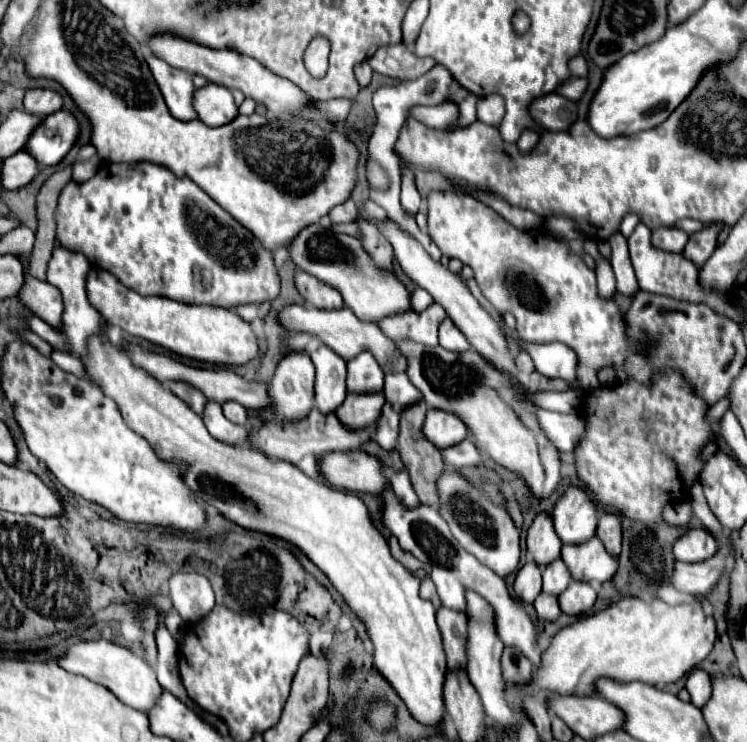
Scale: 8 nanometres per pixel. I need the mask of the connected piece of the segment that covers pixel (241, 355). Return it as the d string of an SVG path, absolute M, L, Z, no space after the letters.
M90 268L90 278L86 278L86 294L102 318L118 324L124 332L172 350L174 354L232 366L246 364L258 356L258 338L250 330L250 324L232 310L216 306L190 306L160 296L144 298L122 286L122 282L118 282L118 278L110 272L96 268Z

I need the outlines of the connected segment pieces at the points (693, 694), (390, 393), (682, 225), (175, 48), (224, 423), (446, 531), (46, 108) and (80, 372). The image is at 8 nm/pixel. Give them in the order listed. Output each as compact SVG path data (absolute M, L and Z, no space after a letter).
M698 668L698 670L694 670L688 676L686 690L690 692L690 702L702 708L710 700L710 696L712 696L712 680L710 680L710 676L704 670Z
M388 374L386 384L384 384L384 394L386 394L386 400L390 402L390 406L394 406L398 410L404 410L408 406L422 402L420 390L416 390L414 384L410 384L406 374Z
M684 219L677 222L673 228L684 230L687 234L691 235L697 231L702 230L704 226L707 226L708 223L695 221L692 219Z
M170 32L152 34L150 40L146 42L146 46L154 56L162 58L164 62L168 62L170 66L174 66L178 70L184 70L188 74L200 74L208 82L214 82L214 84L220 84L220 86L226 86L226 88L236 88L244 96L248 96L256 102L262 102L278 118L288 114L288 112L302 110L310 100L298 86L294 86L286 78L274 76L270 70L262 68L260 62L256 62L254 58L236 54L234 50L212 50L212 48L206 48L198 42L192 42L188 38L182 38L178 34L170 34Z
M206 402L206 410L202 414L204 418L204 424L208 428L208 432L220 440L220 442L226 442L226 444L240 444L240 446L250 446L248 444L248 434L250 430L246 426L238 426L230 420L224 418L222 414L222 406L218 402Z
M386 486L386 490L380 494L380 500L382 500L382 518L380 520L382 520L384 528L392 536L396 536L402 550L414 554L420 562L430 566L428 576L432 578L432 582L438 588L438 596L442 600L442 606L446 606L450 610L462 610L468 616L466 592L474 590L476 594L486 598L486 602L490 602L490 606L494 610L496 634L502 640L502 644L510 646L510 648L518 648L538 668L542 652L536 648L536 626L530 620L530 616L526 614L526 610L522 608L522 604L510 596L506 582L498 574L494 574L490 568L482 566L472 554L462 550L462 546L458 546L448 524L434 508L430 508L430 506L416 506L416 508L402 506L402 502L398 502L398 498L392 494L390 486Z
M36 88L28 90L24 96L24 110L28 114L46 118L62 108L62 96L50 88Z
M52 348L52 356L50 356L50 358L52 358L58 366L62 366L62 370L74 372L76 376L86 378L84 366L82 366L82 362L80 362L78 358L74 358L74 356L70 356L70 354L62 354L62 350L54 350L54 348Z

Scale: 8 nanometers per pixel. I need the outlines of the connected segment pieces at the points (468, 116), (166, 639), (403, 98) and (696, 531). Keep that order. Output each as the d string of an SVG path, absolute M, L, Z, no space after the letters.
M470 94L462 104L460 104L460 110L462 110L462 122L458 122L458 126L454 126L454 128L450 128L450 130L456 130L456 128L466 128L466 126L470 126L470 124L474 124L476 122L476 96L474 94Z
M162 624L158 630L156 630L156 644L158 644L158 666L156 666L156 674L158 674L158 682L164 690L172 692L178 700L186 702L186 706L190 706L200 718L212 718L214 714L210 712L204 712L198 704L194 704L182 682L180 682L180 676L178 676L178 642L172 638L172 634L166 630L166 626Z
M436 64L434 68L422 75L416 80L400 81L392 86L381 87L374 92L372 97L372 106L376 114L376 126L374 126L374 132L368 140L368 158L380 162L384 166L384 170L388 172L388 178L390 178L390 188L386 192L378 192L378 190L370 190L370 198L380 204L390 218L394 218L394 222L398 222L398 226L402 226L402 230L406 230L406 234L414 234L414 238L424 246L424 250L430 254L430 258L436 258L438 262L442 260L442 252L438 250L438 246L432 242L432 238L422 232L418 226L416 226L416 220L414 216L406 214L400 206L400 158L396 156L394 152L394 144L396 144L396 138L398 138L398 132L402 128L402 124L406 122L404 118L404 112L410 110L412 106L416 104L426 104L426 106L438 106L438 102L446 102L448 100L448 88L450 88L450 82L452 82L452 76L446 68L442 68L440 64Z
M688 528L674 542L674 556L680 562L704 562L718 550L716 538L704 528Z

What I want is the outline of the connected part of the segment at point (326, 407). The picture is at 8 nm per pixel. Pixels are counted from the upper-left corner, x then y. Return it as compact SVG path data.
M328 346L310 352L316 368L314 404L322 414L334 412L346 398L346 362Z

